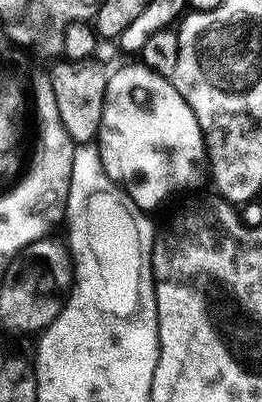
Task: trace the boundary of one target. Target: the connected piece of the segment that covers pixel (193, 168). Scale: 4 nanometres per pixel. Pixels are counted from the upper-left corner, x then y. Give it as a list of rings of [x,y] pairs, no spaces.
[[[139,61],[121,68],[120,71],[110,72],[97,146],[105,173],[127,192],[127,196],[138,207],[144,209],[159,207],[174,191],[195,187],[205,179],[203,134],[201,125],[197,125],[197,117],[193,109],[189,109],[185,97],[177,93],[174,83],[168,76],[157,74]]]

